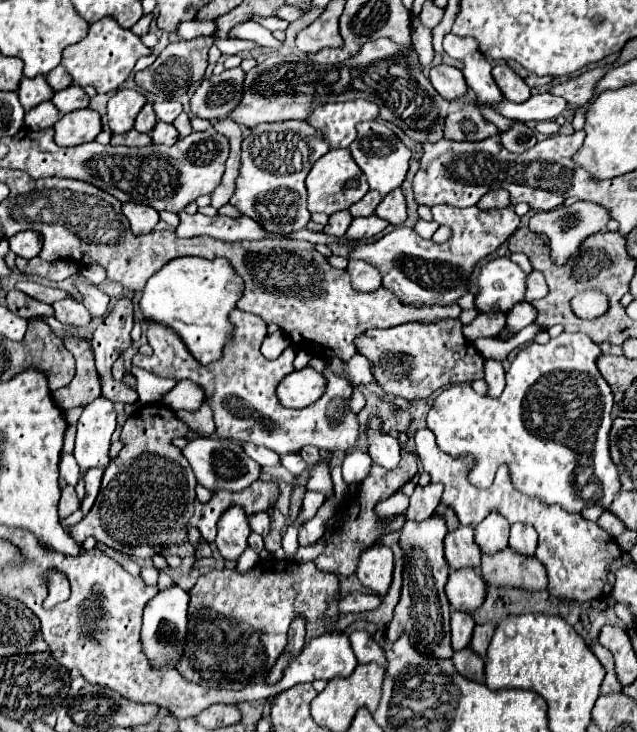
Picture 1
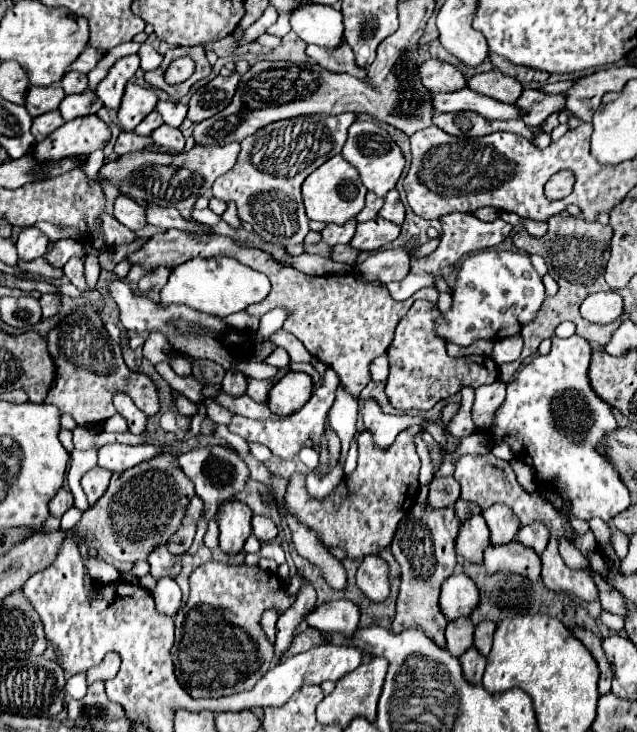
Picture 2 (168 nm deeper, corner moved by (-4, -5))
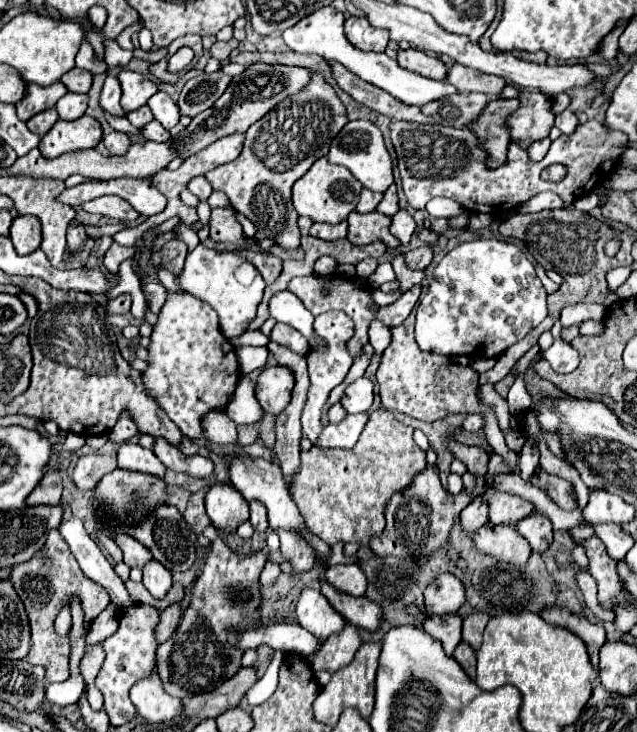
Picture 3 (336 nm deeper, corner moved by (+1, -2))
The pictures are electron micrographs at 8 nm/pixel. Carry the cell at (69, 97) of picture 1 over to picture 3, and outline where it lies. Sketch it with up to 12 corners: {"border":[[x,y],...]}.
{"border":[[65,93],[55,105],[59,119],[79,119],[87,95]]}

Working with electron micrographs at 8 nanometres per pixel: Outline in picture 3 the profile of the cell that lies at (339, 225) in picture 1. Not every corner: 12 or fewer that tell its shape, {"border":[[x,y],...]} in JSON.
{"border":[[347,221],[313,223],[309,235],[323,241],[347,237]]}

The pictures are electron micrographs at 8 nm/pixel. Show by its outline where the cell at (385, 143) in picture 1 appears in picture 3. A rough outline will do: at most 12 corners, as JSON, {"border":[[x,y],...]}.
{"border":[[349,121],[327,159],[371,191],[393,183],[391,155],[371,121]]}

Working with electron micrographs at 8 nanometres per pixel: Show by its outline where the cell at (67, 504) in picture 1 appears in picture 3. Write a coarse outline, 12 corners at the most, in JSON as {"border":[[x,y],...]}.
{"border":[[47,473],[27,505],[57,505],[63,491],[61,477]]}

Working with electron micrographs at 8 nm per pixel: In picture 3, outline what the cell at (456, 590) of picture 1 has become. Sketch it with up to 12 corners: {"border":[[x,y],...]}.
{"border":[[441,575],[425,589],[425,611],[457,613],[465,585]]}

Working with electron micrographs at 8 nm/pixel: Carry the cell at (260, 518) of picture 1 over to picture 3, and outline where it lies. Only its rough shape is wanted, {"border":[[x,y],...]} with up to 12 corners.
{"border":[[251,501],[251,521],[257,533],[265,533],[267,525],[265,507]]}

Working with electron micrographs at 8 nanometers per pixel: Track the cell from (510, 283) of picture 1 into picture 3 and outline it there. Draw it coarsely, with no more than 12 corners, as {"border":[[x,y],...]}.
{"border":[[509,241],[451,249],[415,341],[497,357],[547,317],[547,291]]}

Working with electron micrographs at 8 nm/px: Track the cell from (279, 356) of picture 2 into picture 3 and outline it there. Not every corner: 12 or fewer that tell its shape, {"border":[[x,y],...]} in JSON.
{"border":[[241,347],[237,351],[239,373],[263,369],[267,347]]}

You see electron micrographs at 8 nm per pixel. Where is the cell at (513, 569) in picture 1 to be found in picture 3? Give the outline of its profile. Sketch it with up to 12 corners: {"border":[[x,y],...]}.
{"border":[[487,523],[473,541],[483,555],[525,565],[529,543],[515,527]]}

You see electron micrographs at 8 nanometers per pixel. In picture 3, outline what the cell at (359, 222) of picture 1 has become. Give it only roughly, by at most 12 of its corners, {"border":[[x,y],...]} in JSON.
{"border":[[377,211],[349,215],[353,245],[383,241],[397,249],[399,241],[389,233],[391,217]]}

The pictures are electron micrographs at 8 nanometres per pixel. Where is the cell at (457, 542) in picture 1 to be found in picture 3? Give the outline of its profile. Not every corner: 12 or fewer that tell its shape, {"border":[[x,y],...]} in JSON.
{"border":[[475,497],[459,515],[461,529],[475,535],[487,523],[487,509]]}

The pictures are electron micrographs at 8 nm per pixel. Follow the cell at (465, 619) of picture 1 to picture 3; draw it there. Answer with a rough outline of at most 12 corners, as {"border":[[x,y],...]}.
{"border":[[455,615],[427,617],[423,629],[453,655],[461,643],[463,619]]}

